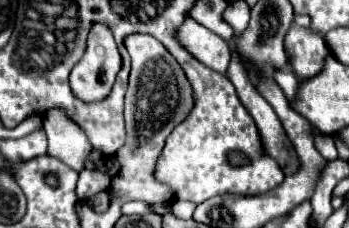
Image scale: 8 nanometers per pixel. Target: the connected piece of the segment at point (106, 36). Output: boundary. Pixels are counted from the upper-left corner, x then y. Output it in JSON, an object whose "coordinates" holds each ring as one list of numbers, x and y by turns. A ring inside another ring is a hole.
{"coordinates":[[95,24,87,38,87,50,85,50,83,58,79,60,79,64,71,72,71,92,75,94,75,98,79,98,87,104,105,100,111,94,111,88,113,88,119,68,121,68,121,56,117,52,117,44,113,40,111,30,105,24]]}

